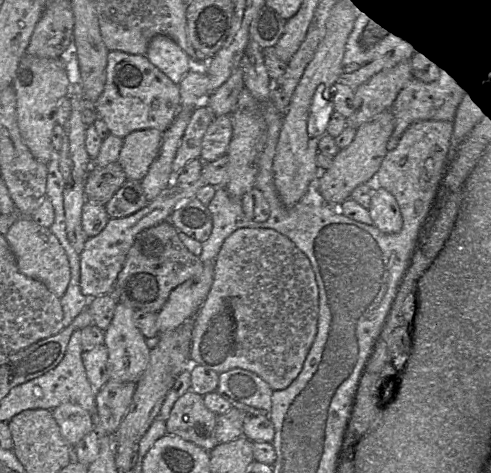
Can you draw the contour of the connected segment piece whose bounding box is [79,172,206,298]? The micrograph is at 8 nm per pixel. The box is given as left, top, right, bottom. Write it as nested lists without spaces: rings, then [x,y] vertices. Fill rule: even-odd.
[[[201,172],[201,177],[197,181],[195,181],[193,183],[190,183],[190,184],[178,184],[176,182],[172,182],[169,186],[167,186],[164,190],[162,190],[153,200],[148,201],[148,203],[143,208],[136,211],[135,213],[133,213],[131,215],[128,215],[126,217],[122,217],[122,218],[110,218],[109,217],[109,220],[108,220],[107,224],[106,224],[106,226],[104,227],[104,229],[100,233],[98,233],[95,236],[88,237],[88,239],[85,242],[83,250],[79,255],[79,257],[80,257],[80,283],[79,283],[79,285],[80,285],[80,289],[81,289],[82,294],[85,295],[88,298],[94,298],[96,296],[104,295],[104,294],[112,294],[112,290],[113,290],[115,281],[117,279],[117,276],[118,276],[119,272],[121,271],[121,269],[123,267],[123,264],[125,262],[127,253],[128,253],[129,249],[131,248],[131,246],[133,245],[136,236],[145,229],[153,227],[153,226],[155,226],[155,225],[157,225],[157,224],[159,224],[159,223],[161,223],[163,221],[169,220],[169,217],[170,217],[171,213],[173,212],[175,206],[180,201],[183,201],[183,200],[186,200],[186,199],[189,199],[189,198],[192,198],[192,197],[196,197],[195,195],[196,195],[197,191],[204,184],[206,184],[206,183],[205,183],[205,180],[202,178],[202,172]]]

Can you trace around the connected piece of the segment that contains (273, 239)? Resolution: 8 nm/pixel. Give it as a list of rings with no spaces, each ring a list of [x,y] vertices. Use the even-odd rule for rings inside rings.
[[[240,228],[224,241],[214,260],[214,277],[205,301],[197,311],[192,328],[190,361],[220,374],[233,368],[249,370],[260,376],[273,391],[288,387],[300,373],[305,358],[314,341],[318,326],[319,290],[315,273],[308,257],[284,234],[271,228]]]

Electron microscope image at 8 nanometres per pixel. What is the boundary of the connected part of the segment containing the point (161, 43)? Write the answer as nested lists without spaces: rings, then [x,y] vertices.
[[[157,35],[152,38],[146,51],[146,57],[176,84],[180,83],[184,76],[196,66],[196,63],[207,63],[192,59],[173,39],[166,35]]]

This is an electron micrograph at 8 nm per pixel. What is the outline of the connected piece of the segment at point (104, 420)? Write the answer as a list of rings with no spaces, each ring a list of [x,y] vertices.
[[[108,380],[96,391],[95,431],[114,435],[118,430],[133,397],[136,383]]]

